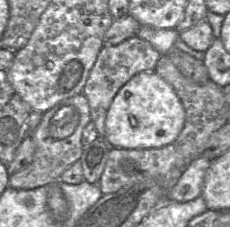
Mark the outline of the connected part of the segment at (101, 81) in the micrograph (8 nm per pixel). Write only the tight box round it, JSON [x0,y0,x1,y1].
[83,36,161,138]

